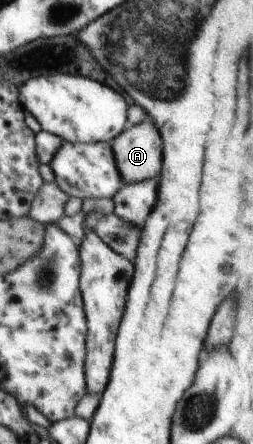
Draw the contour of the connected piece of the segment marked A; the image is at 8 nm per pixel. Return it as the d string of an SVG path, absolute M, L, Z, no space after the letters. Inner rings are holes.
M148 120L128 126L111 142L124 186L154 178L162 168L162 140Z

